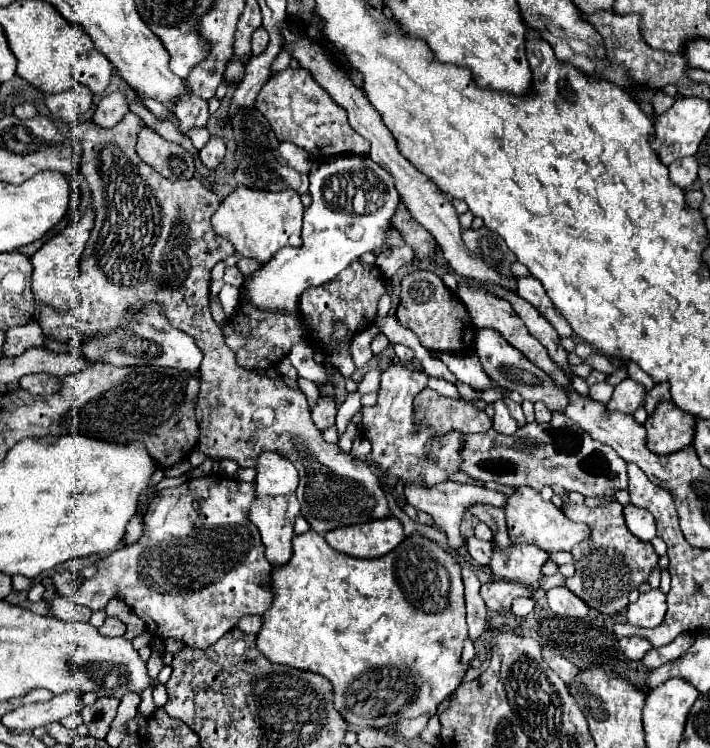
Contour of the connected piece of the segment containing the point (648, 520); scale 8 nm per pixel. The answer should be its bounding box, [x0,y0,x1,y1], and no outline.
[624,504,656,542]

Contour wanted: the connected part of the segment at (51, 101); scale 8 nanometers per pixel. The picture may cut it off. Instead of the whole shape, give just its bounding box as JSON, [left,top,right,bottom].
[46,86,92,122]

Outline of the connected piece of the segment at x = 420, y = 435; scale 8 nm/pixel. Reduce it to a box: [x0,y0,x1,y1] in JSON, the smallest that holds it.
[362,364,462,488]

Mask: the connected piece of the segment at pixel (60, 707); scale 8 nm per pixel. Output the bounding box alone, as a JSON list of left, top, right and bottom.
[2,692,84,732]

